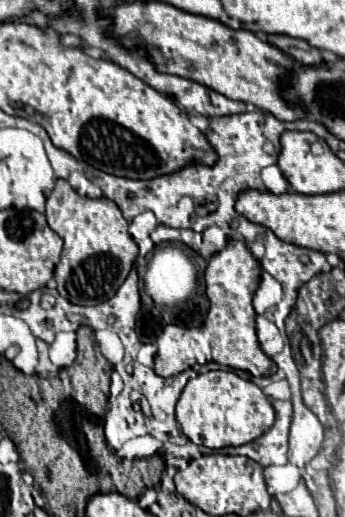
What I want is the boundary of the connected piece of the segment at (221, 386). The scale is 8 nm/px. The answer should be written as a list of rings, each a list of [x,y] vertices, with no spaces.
[[[211,370],[191,378],[183,388],[177,402],[177,422],[191,442],[219,450],[259,438],[275,422],[275,410],[269,398],[253,382],[239,378],[231,370]]]

